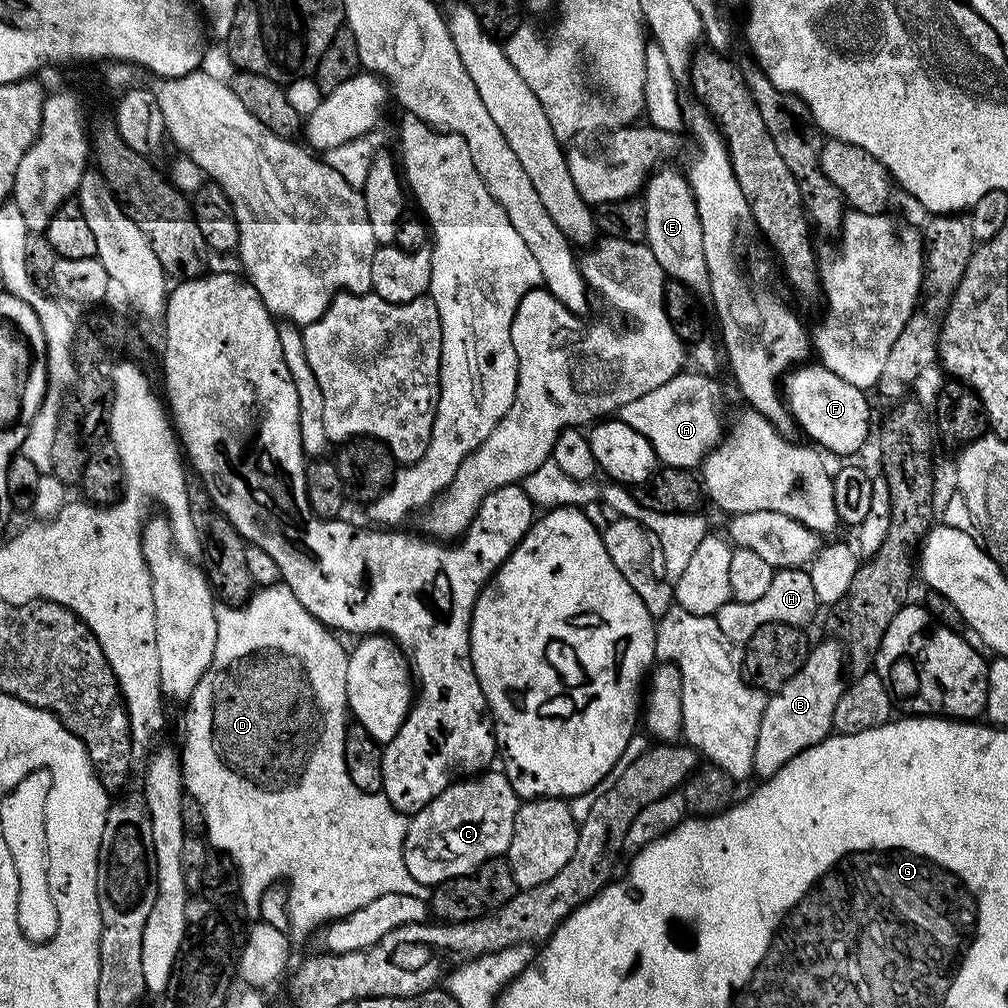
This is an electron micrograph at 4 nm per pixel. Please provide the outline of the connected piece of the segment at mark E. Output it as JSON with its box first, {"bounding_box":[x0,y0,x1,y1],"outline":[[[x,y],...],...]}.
{"bounding_box":[642,167,709,298],"outline":[[[668,167],[653,171],[642,189],[646,243],[654,258],[658,258],[658,266],[662,266],[665,277],[682,282],[697,297],[704,298],[709,295],[706,250],[702,250],[702,222],[692,196],[692,185],[687,175]]]}

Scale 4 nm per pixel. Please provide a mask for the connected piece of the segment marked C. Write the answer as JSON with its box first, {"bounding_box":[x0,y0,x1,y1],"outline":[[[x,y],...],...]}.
{"bounding_box":[404,770,521,886],"outline":[[[485,770],[471,778],[457,779],[442,794],[438,794],[422,811],[409,819],[408,833],[404,839],[404,861],[410,878],[425,886],[435,886],[453,880],[456,876],[465,876],[473,872],[482,862],[505,855],[514,834],[514,818],[520,809],[521,801],[510,786],[503,771]]]}

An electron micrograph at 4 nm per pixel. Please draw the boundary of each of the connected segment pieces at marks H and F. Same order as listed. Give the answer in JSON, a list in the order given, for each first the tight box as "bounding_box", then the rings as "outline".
[{"bounding_box":[714,568,818,645],"outline":[[[781,568],[773,571],[772,581],[766,589],[766,594],[755,602],[738,602],[729,600],[726,606],[722,606],[714,614],[718,622],[718,630],[726,634],[726,638],[733,645],[747,645],[754,630],[758,630],[767,624],[789,624],[792,628],[803,629],[816,616],[818,601],[814,594],[814,582],[811,571],[804,568]]]},{"bounding_box":[782,362,868,458],"outline":[[[808,362],[803,366],[793,367],[783,381],[782,392],[786,397],[786,407],[791,419],[795,423],[797,420],[801,430],[810,439],[817,440],[812,442],[819,445],[825,453],[833,452],[836,456],[852,458],[867,442],[868,400],[864,397],[867,396],[865,389],[850,386],[850,382],[842,382],[838,374],[826,370],[823,364]]]}]

